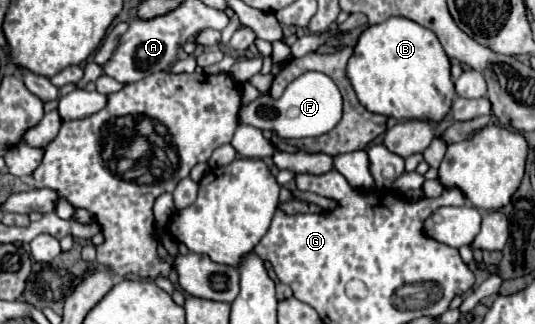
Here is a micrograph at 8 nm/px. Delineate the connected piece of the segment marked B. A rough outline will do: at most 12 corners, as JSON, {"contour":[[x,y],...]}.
{"contour":[[388,18],[348,62],[360,104],[442,122],[456,96],[428,28]]}

